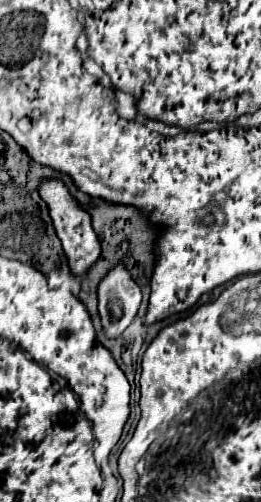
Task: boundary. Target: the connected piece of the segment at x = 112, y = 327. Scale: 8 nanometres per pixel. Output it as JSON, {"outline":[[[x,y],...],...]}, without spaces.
{"outline":[[[118,261],[106,271],[98,285],[98,311],[108,337],[122,335],[134,319],[140,301],[140,287],[134,283],[126,263]]]}

